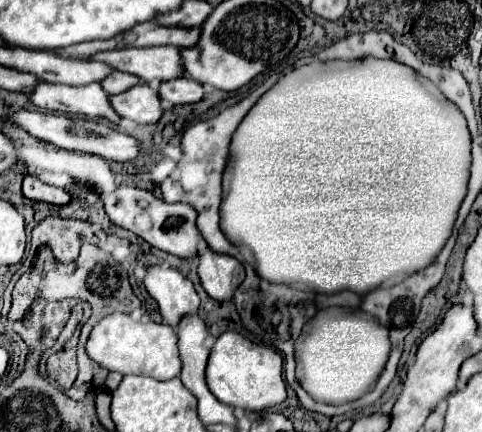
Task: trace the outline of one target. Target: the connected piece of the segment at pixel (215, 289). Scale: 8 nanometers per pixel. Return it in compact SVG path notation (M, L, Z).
M200 247L196 261L200 283L216 301L230 299L236 287L244 281L244 269L240 261L226 253L216 253L210 247Z

